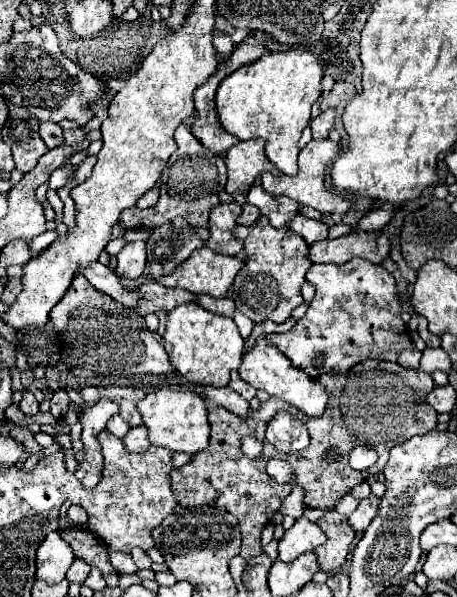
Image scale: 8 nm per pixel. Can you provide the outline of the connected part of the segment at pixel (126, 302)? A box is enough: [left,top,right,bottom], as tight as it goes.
[82,261,138,307]

